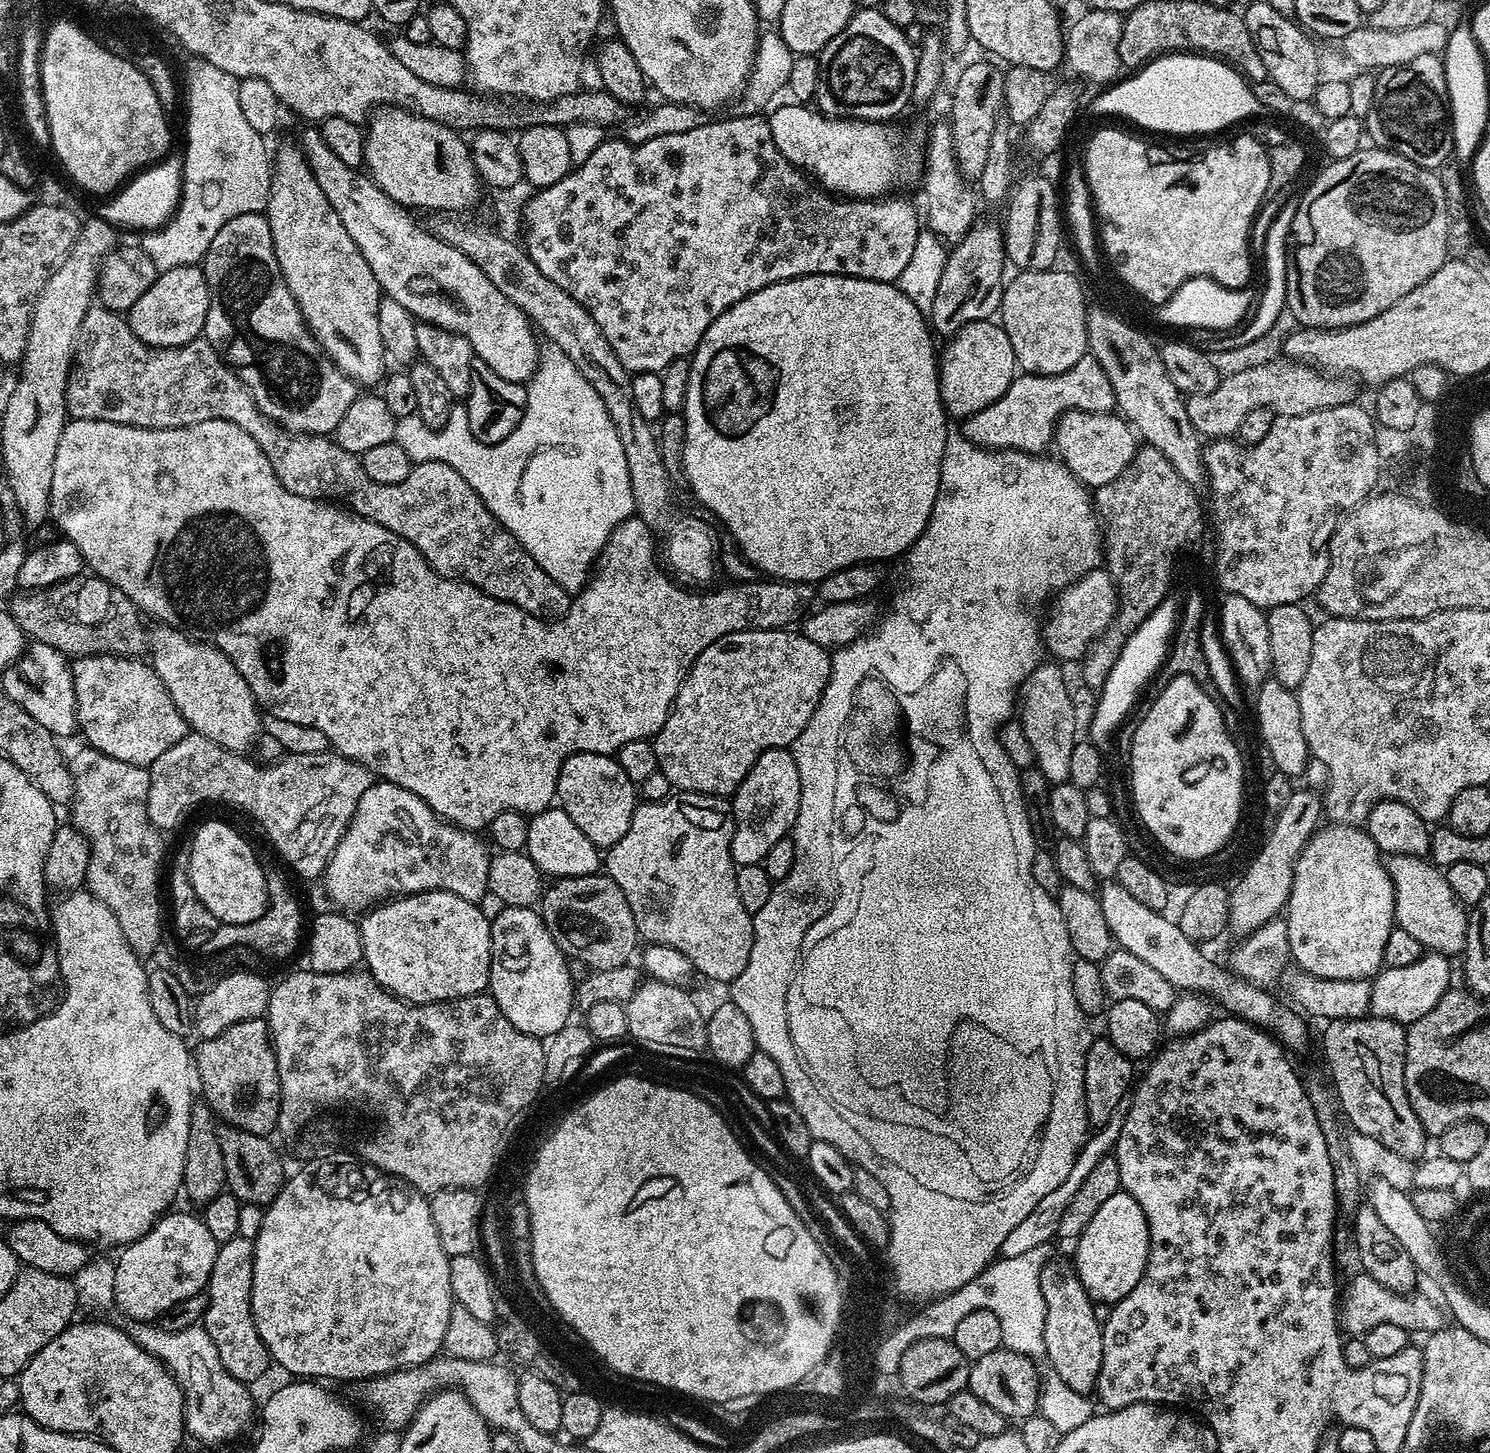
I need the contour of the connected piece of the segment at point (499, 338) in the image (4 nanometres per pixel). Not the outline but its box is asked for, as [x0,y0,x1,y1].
[298,126,541,384]

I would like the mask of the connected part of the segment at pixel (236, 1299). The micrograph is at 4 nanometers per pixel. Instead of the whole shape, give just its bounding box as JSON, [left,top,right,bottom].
[202,1234,270,1386]

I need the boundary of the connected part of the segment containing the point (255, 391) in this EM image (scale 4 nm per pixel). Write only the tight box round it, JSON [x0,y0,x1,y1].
[202,212,358,436]

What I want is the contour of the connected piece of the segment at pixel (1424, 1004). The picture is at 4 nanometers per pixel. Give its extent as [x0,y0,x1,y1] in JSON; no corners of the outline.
[1370,952,1452,1026]

